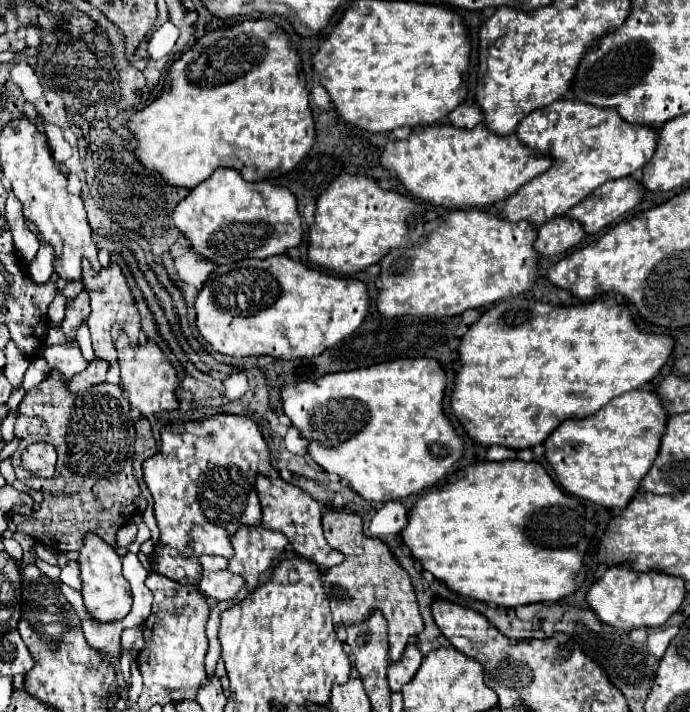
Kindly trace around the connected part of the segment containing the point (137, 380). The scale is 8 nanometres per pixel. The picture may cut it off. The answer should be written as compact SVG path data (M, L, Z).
M114 325L114 329L112 329L112 341L118 351L118 363L120 363L120 371L122 371L122 389L126 393L130 405L134 409L138 409L142 413L142 417L150 417L160 411L178 409L178 399L174 393L180 387L180 381L176 377L176 369L166 361L162 349L152 341L148 341L142 347L140 345L130 347L126 333L122 329L118 329L118 325Z

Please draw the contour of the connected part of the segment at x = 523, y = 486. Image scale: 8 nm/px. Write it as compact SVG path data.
M504 459L468 465L454 483L426 491L408 511L408 525L400 531L400 539L420 567L430 571L450 591L512 609L572 595L584 581L582 559L594 539L594 531L596 525L584 519L580 501L564 493L540 463Z

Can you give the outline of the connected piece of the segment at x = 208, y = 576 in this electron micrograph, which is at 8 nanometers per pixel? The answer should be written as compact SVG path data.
M202 555L202 581L200 581L200 591L214 599L216 603L220 601L230 601L236 597L236 593L242 589L242 577L228 573L228 561L222 557L210 557Z

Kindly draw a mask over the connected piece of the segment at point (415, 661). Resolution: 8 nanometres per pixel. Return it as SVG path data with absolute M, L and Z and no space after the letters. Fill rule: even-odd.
M408 645L404 655L402 655L402 661L400 663L392 663L388 667L388 685L390 685L390 691L396 693L402 689L402 685L406 685L418 671L422 663L422 653L418 651L416 645Z

